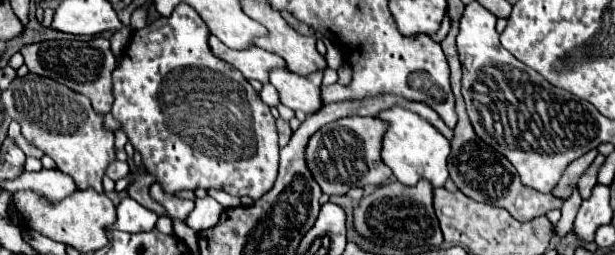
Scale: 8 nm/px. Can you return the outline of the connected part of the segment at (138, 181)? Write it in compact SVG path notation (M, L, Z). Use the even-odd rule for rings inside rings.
M145 172L142 175L136 176L134 181L129 184L129 188L127 188L127 196L133 198L135 202L139 202L141 206L145 206L147 210L151 210L151 212L155 212L159 216L165 216L165 208L149 196L149 186L153 182L155 182L153 174Z

